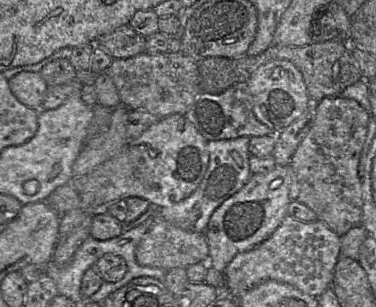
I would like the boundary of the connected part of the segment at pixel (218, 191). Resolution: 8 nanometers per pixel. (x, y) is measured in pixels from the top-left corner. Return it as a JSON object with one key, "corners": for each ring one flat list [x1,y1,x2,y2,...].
{"corners":[[239,136,207,141,208,166,197,188,188,197,171,206,156,208,155,215,160,215,182,229,204,233,212,213,236,193,252,174,249,167,249,140,250,137]]}

